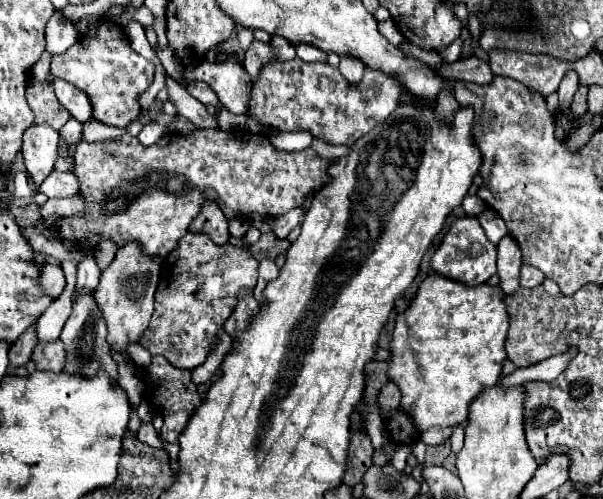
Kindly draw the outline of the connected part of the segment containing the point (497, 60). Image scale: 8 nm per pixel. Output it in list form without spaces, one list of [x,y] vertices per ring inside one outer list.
[[[490,51],[490,67],[494,75],[504,75],[520,81],[532,91],[542,93],[544,97],[558,89],[560,79],[568,69],[582,69],[586,61],[556,61],[548,55],[516,53],[516,51]]]

